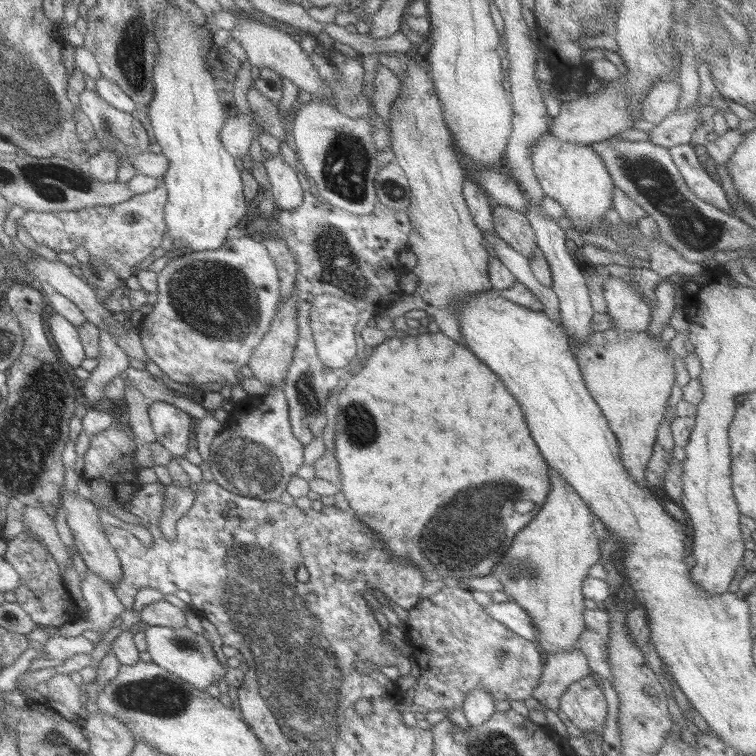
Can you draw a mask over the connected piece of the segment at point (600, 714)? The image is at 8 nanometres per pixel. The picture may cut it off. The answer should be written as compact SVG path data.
M592 676L570 684L560 698L559 709L584 733L603 735L608 713L607 702Z

